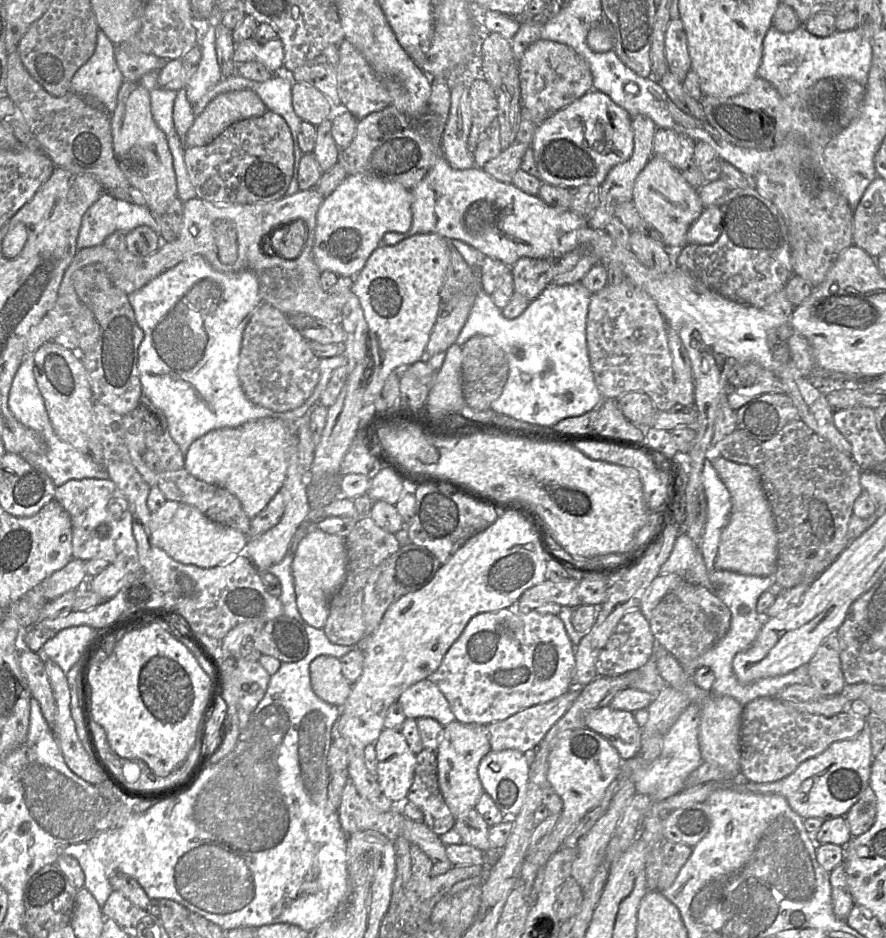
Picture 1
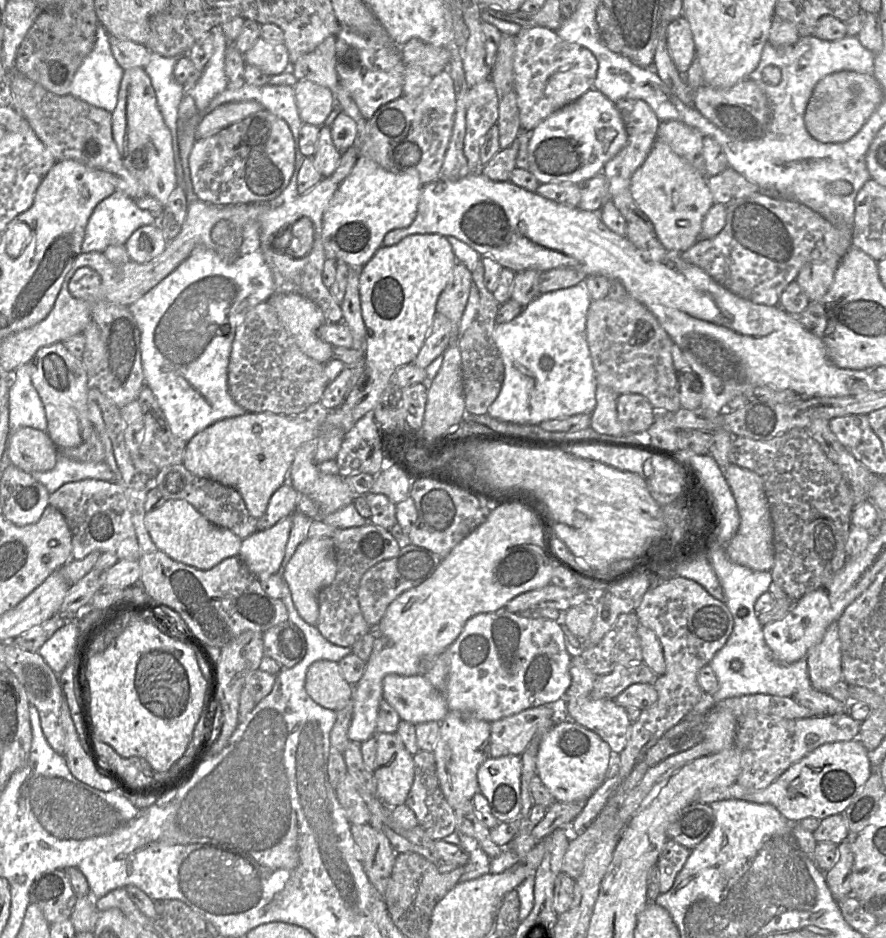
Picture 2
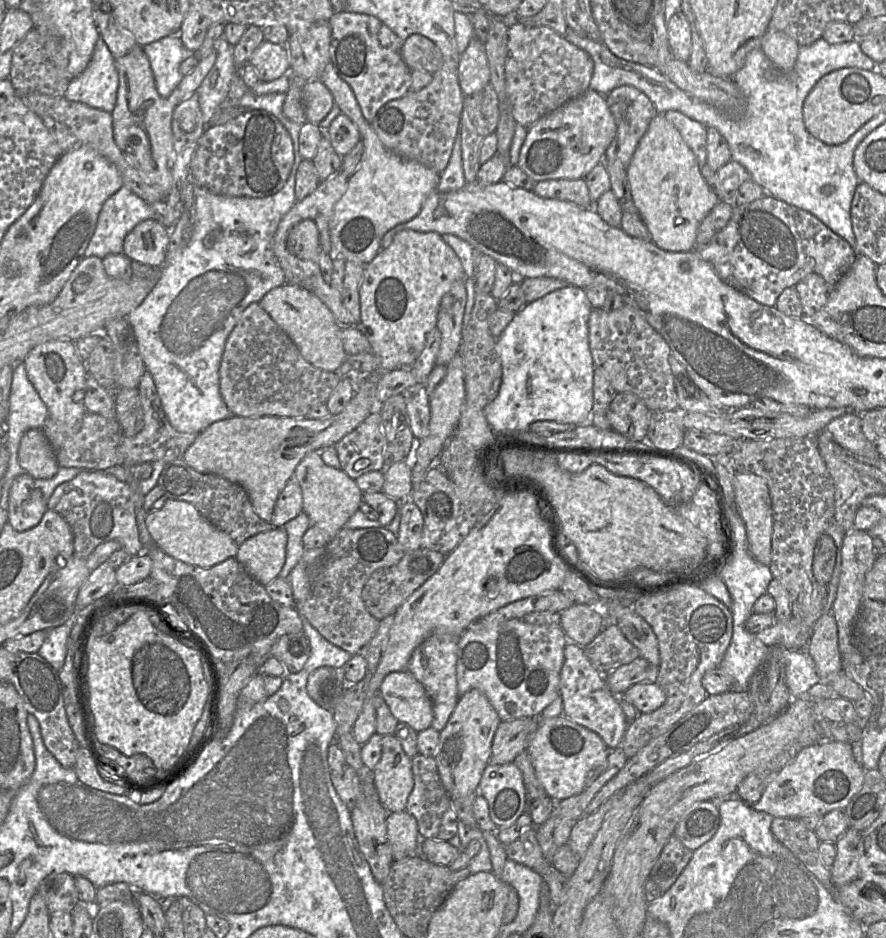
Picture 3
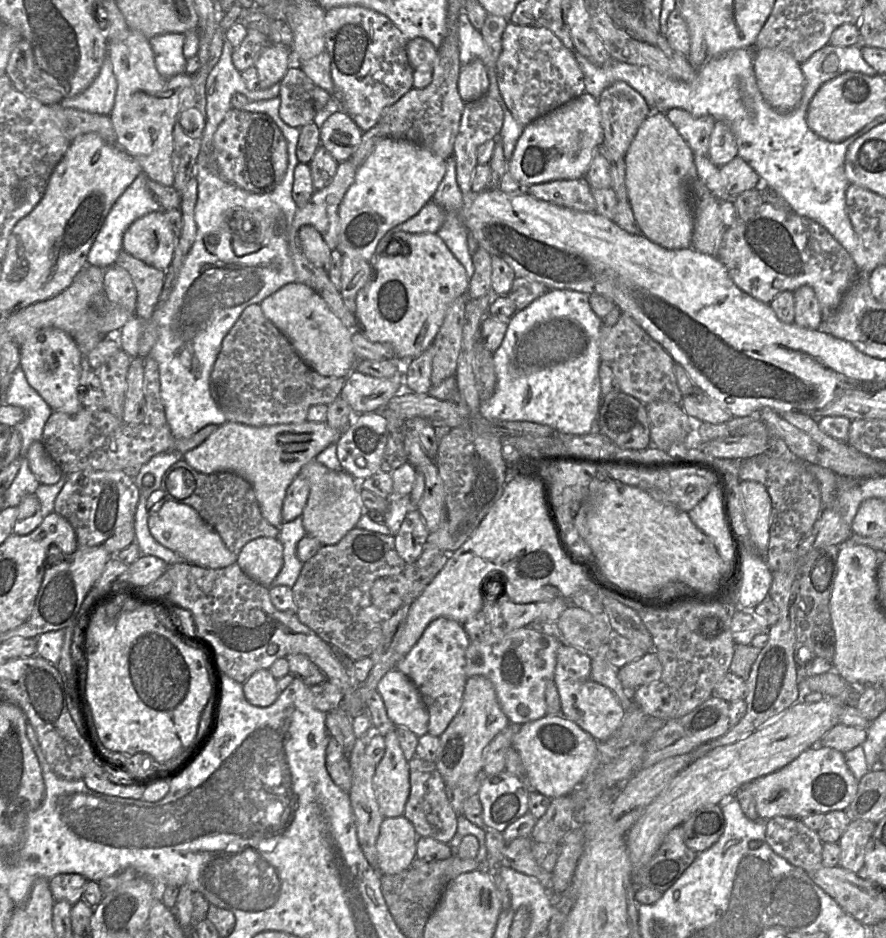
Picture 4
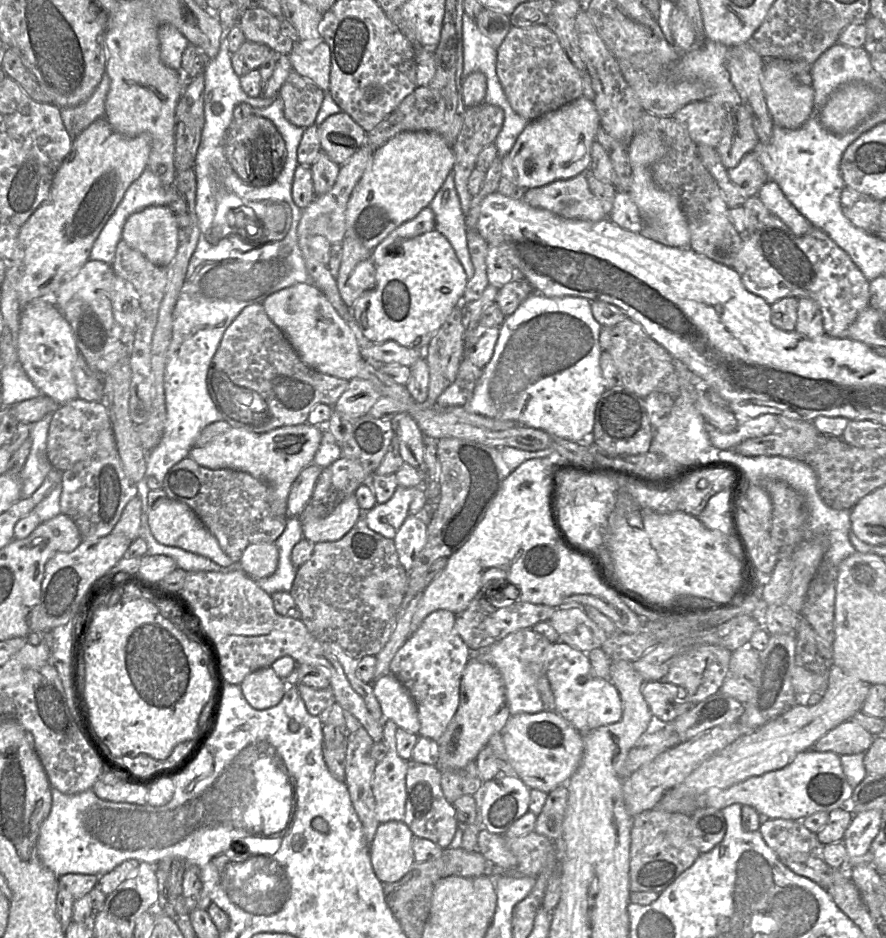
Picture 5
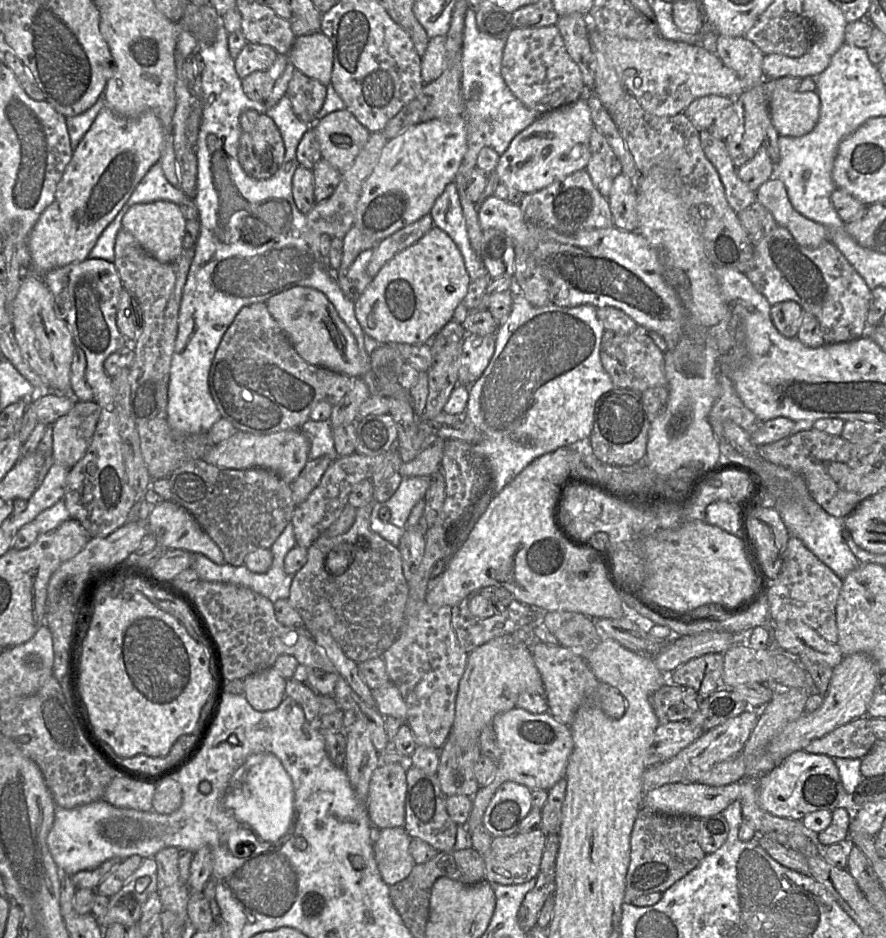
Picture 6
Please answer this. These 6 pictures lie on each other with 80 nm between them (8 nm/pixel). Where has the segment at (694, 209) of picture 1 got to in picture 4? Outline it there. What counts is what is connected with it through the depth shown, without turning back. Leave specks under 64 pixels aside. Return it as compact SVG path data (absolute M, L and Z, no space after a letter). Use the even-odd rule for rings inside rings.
M652 112L648 116L639 127L624 159L628 200L641 234L668 250L690 248L694 217L686 197L686 182L698 175L692 150L665 113Z

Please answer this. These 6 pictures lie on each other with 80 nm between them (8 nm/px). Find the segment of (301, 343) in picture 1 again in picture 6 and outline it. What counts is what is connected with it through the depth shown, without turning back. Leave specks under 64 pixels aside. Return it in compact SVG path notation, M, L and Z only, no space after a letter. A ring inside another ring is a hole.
M258 302L242 307L225 332L210 368L209 389L222 418L238 431L268 435L299 429L310 419L312 409L320 401L337 405L351 389L353 380L355 378L303 360L269 313L266 304Z

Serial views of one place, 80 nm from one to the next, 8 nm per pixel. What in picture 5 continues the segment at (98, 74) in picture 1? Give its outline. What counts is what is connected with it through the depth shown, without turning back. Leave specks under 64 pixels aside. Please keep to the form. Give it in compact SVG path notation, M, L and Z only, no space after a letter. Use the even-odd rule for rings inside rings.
M105 73L86 102L74 108L61 108L62 120L72 136L72 141L94 121L105 116L105 102L109 88L110 78Z

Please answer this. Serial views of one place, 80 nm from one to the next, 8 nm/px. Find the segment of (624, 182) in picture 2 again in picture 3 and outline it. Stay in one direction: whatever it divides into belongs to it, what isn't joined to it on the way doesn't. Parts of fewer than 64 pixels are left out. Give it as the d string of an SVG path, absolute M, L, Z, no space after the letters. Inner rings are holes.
M632 86L617 87L605 97L608 108L615 119L617 131L605 152L603 162L606 166L607 164L622 164L626 170L651 120L657 115L657 111L645 94Z

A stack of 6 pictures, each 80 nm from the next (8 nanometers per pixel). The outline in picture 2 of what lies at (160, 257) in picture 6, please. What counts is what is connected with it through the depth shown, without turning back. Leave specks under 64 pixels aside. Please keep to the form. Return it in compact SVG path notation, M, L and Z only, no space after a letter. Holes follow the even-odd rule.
M144 225L130 235L125 242L125 248L130 260L146 263L159 256L167 243L159 225Z

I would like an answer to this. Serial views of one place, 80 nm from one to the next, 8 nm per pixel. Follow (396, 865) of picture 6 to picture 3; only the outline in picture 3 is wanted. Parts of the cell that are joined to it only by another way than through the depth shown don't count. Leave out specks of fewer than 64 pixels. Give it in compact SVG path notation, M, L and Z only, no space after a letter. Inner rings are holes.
M406 810L388 813L386 827L394 860L415 855L423 838L419 834L417 821L413 815Z

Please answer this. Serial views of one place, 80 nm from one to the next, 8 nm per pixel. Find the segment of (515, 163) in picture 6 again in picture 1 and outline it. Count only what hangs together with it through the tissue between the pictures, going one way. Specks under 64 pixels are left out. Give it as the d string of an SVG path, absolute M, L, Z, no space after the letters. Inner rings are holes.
M590 90L581 98L556 112L538 126L532 141L534 158L542 183L554 186L577 188L582 185L601 186L609 171L627 161L634 150L632 117L609 96L597 90Z

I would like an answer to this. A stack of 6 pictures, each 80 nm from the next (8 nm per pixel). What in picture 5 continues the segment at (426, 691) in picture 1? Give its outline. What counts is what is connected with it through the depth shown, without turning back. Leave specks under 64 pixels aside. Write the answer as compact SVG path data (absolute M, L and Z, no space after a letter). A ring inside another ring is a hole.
M387 674L374 680L372 685L374 695L381 706L384 717L387 720L395 722L399 728L403 728L410 733L418 735L420 722L418 719L417 708L413 698L402 683L392 674Z

